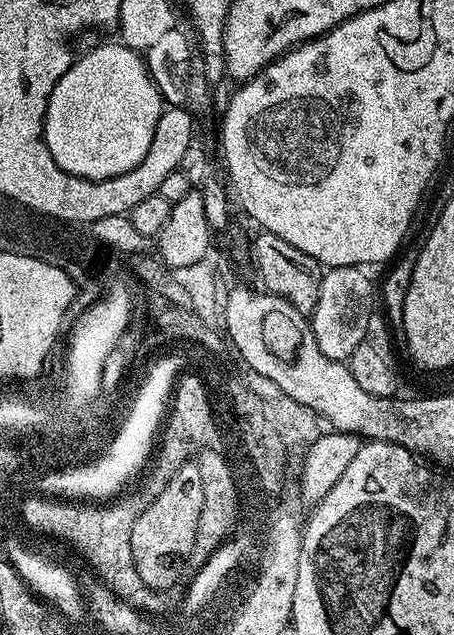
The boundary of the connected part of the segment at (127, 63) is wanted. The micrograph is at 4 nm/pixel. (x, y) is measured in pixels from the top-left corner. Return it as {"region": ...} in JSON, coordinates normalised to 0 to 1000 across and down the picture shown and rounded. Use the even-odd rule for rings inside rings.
{"region":[[[264,66],[227,69],[163,93],[152,110],[119,132],[95,187],[95,222],[130,266],[176,283],[238,283],[282,272],[317,252],[361,173],[363,159],[317,90]]]}

